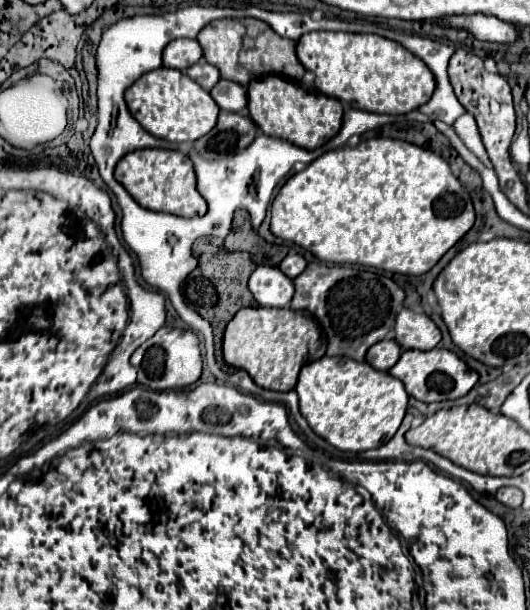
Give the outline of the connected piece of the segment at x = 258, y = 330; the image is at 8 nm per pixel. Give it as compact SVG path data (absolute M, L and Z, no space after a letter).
M245 307L227 323L223 337L223 359L227 365L245 369L263 389L291 391L303 365L325 355L327 341L317 331L317 323L305 311Z

